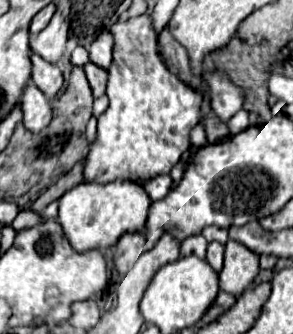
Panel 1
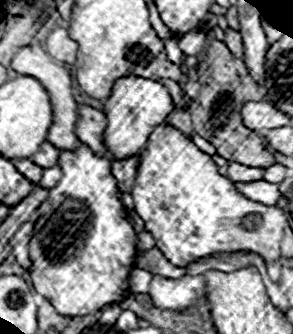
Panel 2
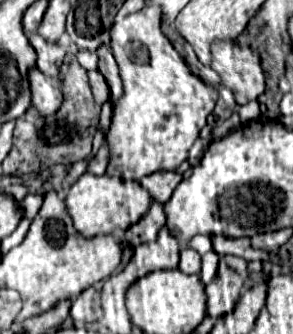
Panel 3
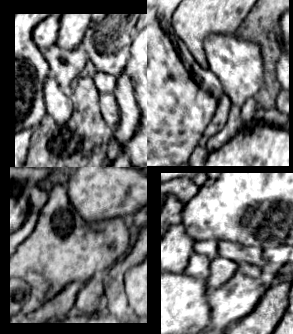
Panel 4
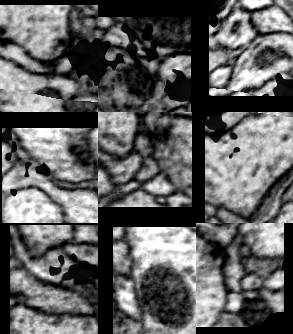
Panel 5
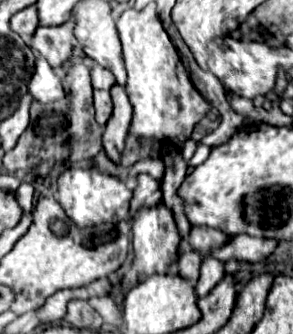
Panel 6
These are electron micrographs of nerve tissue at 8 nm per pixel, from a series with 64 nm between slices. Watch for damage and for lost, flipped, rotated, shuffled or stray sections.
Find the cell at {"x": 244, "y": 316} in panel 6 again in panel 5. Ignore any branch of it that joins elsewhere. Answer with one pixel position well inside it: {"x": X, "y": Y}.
{"x": 42, "y": 298}

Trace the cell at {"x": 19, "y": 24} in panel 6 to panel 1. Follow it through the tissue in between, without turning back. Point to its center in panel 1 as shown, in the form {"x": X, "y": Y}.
{"x": 43, "y": 19}

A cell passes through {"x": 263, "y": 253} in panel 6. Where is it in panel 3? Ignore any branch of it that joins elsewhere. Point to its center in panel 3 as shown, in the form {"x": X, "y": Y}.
{"x": 271, "y": 242}

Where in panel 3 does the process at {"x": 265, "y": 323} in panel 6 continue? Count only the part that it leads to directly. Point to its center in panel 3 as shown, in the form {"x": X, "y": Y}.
{"x": 291, "y": 305}

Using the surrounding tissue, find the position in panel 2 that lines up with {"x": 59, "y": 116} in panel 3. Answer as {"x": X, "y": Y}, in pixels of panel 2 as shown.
{"x": 236, "y": 119}

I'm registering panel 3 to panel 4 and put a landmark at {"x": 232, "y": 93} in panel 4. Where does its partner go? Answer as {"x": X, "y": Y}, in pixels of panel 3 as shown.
{"x": 234, "y": 92}

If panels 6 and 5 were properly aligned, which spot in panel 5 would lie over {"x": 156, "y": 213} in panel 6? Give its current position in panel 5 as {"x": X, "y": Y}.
{"x": 111, "y": 179}

